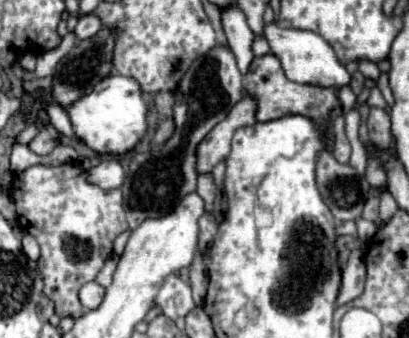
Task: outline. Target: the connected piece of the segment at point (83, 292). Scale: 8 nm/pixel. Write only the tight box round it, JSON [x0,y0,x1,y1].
[80,282,104,310]

